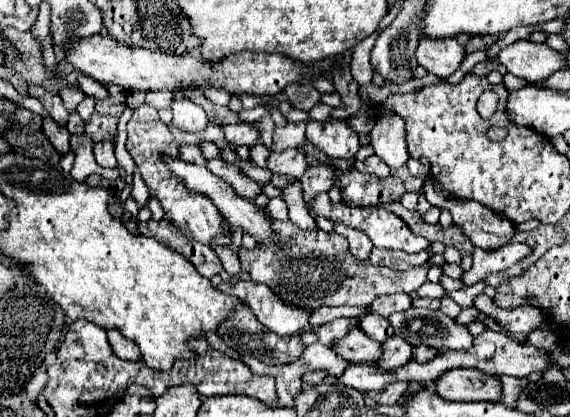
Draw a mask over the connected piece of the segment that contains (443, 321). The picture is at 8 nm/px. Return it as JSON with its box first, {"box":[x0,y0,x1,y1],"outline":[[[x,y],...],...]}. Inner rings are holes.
{"box":[386,309,472,349],"outline":[[[416,309],[392,313],[386,317],[394,327],[394,335],[416,345],[432,345],[434,349],[468,349],[472,345],[472,335],[466,325],[456,325],[442,311]]]}

